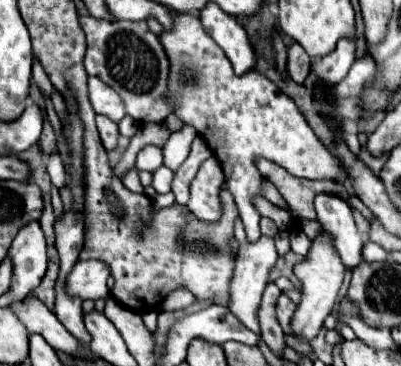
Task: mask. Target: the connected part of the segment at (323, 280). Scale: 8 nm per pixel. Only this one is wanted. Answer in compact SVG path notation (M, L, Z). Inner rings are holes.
M327 233L319 235L313 243L311 243L311 251L307 255L307 259L303 263L295 265L295 275L299 277L301 285L303 285L303 295L301 295L301 303L291 319L291 333L303 341L311 341L317 337L319 329L323 327L325 317L331 313L331 307L337 303L337 293L339 287L343 283L343 263L339 261L339 255L335 253L335 249L331 249L331 239L327 237Z

